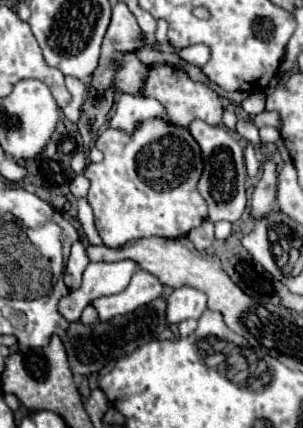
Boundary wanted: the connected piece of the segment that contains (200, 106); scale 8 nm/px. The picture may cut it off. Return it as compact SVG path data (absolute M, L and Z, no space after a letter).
M172 64L148 66L142 96L158 100L166 108L164 118L182 128L188 128L192 120L204 120L210 126L218 126L222 122L222 98L212 88L208 88L204 82L190 80L184 68L176 68Z

